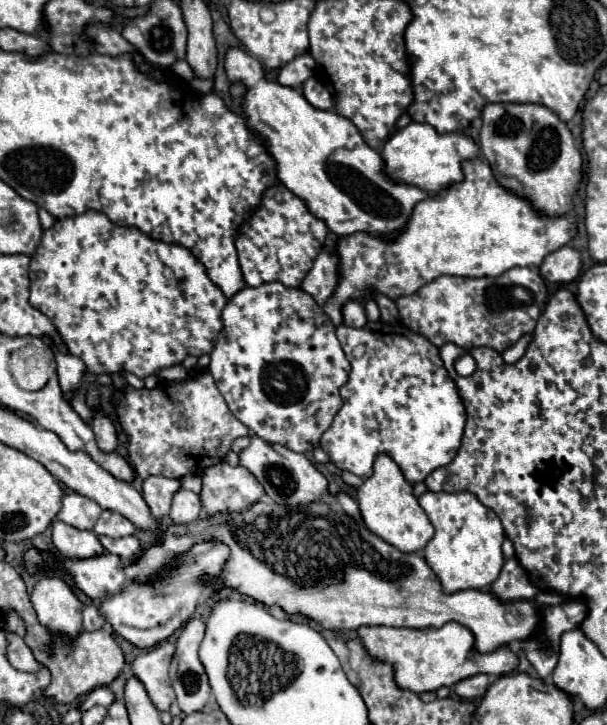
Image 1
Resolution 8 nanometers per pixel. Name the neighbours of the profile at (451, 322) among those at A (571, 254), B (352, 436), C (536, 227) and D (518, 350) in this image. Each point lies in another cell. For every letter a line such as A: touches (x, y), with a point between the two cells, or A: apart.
A: touches (541, 274)
B: touches (420, 335)
C: touches (465, 276)
D: touches (516, 340)

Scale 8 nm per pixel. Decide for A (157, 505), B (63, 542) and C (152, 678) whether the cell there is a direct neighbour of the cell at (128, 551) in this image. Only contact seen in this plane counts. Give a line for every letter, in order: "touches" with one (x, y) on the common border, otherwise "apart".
A: apart
B: touches (101, 543)
C: apart

